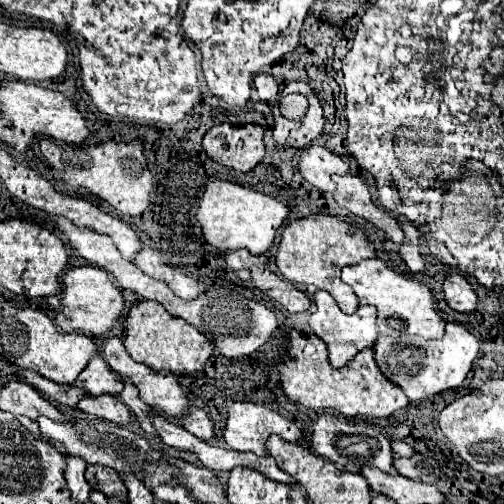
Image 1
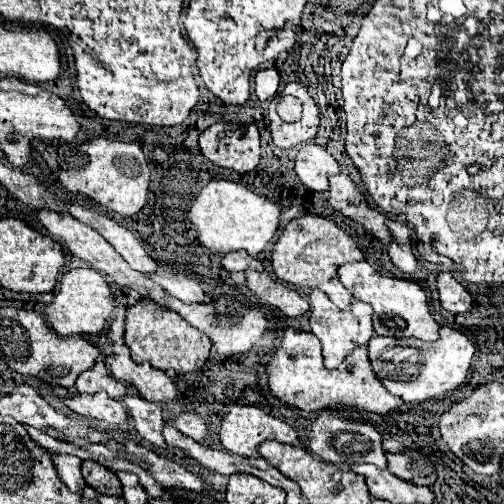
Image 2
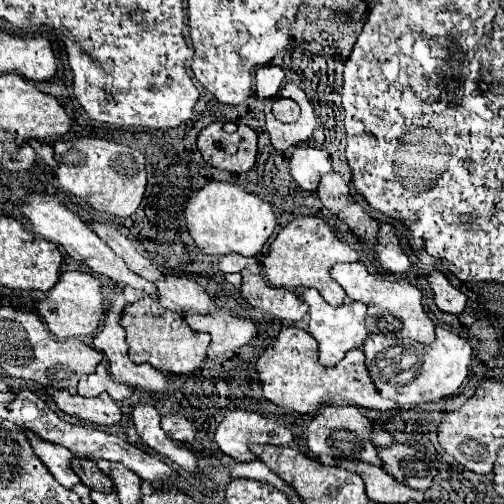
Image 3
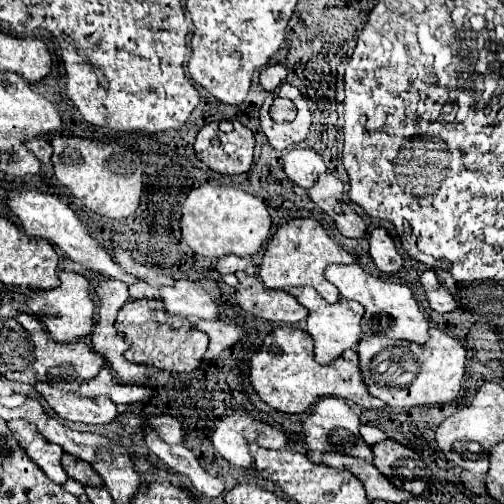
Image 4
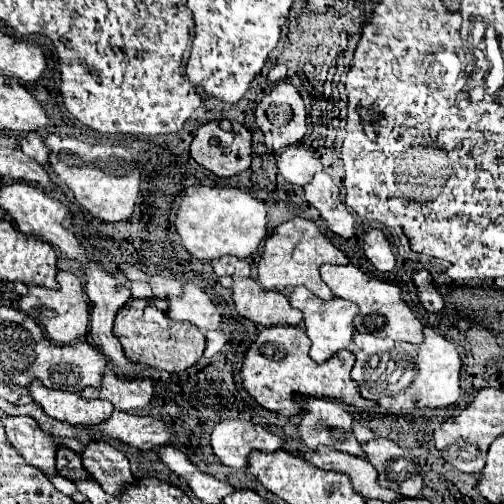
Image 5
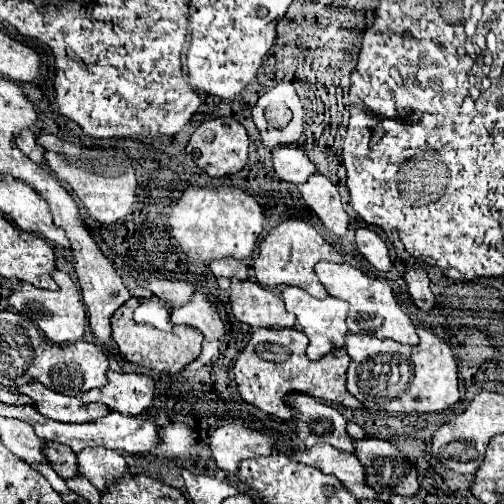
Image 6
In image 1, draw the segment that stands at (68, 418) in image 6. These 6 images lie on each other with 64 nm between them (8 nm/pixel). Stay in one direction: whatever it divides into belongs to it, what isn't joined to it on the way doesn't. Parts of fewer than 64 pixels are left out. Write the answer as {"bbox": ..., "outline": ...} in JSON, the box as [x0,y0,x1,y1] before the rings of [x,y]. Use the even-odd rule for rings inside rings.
{"bbox":[78,394,132,424],"outline":[[[102,394],[102,396],[86,396],[84,400],[78,402],[78,408],[86,414],[92,414],[96,418],[108,418],[110,422],[116,424],[130,424],[132,422],[132,412],[126,408],[126,404],[112,394]]]}

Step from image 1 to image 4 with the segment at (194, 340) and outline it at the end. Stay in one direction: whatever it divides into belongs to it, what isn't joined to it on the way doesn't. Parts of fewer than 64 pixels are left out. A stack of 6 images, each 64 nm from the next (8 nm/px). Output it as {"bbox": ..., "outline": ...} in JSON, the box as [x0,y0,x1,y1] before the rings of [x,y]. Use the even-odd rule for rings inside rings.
{"bbox":[116,300,208,374],"outline":[[[130,300],[118,312],[116,330],[124,334],[129,349],[124,352],[124,357],[136,364],[154,366],[158,370],[182,374],[192,372],[200,366],[204,352],[208,350],[208,336],[196,328],[186,318],[178,314],[168,314],[160,300]]]}

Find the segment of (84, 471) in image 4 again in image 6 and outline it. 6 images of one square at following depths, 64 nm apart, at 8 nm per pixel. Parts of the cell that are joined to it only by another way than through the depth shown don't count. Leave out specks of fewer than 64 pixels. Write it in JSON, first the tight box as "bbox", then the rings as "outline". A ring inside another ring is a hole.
{"bbox":[44,442,80,478],"outline":[[[48,442],[44,448],[50,466],[54,468],[54,472],[58,476],[66,478],[74,478],[80,476],[78,472],[78,464],[76,464],[76,452],[72,452],[72,448],[68,448],[66,444],[56,444],[56,442]]]}

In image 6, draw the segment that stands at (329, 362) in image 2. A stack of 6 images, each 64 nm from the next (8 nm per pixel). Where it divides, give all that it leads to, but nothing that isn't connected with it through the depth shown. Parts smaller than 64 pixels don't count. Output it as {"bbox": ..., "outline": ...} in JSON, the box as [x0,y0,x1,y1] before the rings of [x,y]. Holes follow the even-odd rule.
{"bbox":[280,288,350,360],"outline":[[[284,288],[280,296],[286,304],[286,310],[294,312],[298,316],[298,324],[302,326],[304,334],[310,340],[308,352],[306,352],[310,360],[320,360],[328,352],[332,352],[336,348],[344,348],[344,340],[348,336],[348,326],[346,326],[346,314],[348,314],[348,308],[350,308],[348,302],[332,298],[332,296],[328,296],[324,300],[318,300],[302,288]]]}

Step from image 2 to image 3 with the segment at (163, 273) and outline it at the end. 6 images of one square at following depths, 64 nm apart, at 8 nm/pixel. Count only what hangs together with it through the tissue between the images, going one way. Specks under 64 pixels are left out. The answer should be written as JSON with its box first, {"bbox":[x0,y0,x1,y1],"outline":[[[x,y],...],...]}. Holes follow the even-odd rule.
{"bbox":[156,274,214,312],"outline":[[[166,274],[164,280],[156,282],[158,288],[158,302],[176,312],[212,312],[214,304],[210,296],[204,292],[204,288],[184,276]]]}

